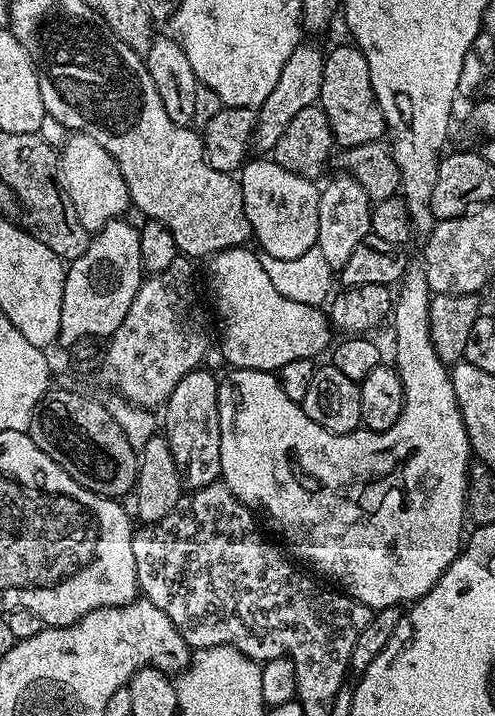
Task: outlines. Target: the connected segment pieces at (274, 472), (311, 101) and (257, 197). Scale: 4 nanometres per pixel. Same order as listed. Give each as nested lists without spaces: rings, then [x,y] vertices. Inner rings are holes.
[[[409,267],[398,284],[398,291],[394,296],[394,307],[390,317],[392,336],[396,339],[396,361],[394,361],[394,367],[402,378],[402,386],[404,387],[402,414],[398,418],[398,422],[394,422],[394,426],[390,426],[390,430],[382,430],[381,432],[357,430],[348,432],[344,436],[333,436],[322,426],[318,426],[313,422],[304,413],[301,405],[295,404],[290,398],[286,398],[286,390],[282,390],[279,379],[270,372],[250,370],[249,368],[232,368],[229,371],[229,376],[225,380],[223,377],[219,381],[218,422],[220,423],[220,433],[222,434],[222,466],[220,467],[220,475],[224,485],[247,508],[252,509],[253,513],[268,512],[273,526],[280,531],[281,538],[292,547],[293,553],[291,552],[291,555],[297,561],[305,560],[313,568],[311,571],[317,577],[325,576],[326,579],[333,580],[333,582],[328,582],[331,582],[337,589],[343,590],[347,595],[353,596],[355,600],[362,602],[367,608],[373,610],[408,606],[422,599],[438,582],[438,578],[442,578],[442,574],[454,562],[454,558],[460,555],[462,537],[465,535],[468,469],[473,463],[474,457],[472,455],[472,447],[468,441],[468,435],[466,434],[466,426],[462,422],[458,398],[454,394],[449,365],[440,361],[438,354],[434,354],[434,342],[430,342],[429,299],[430,293],[428,291],[428,283],[424,277],[423,267]]]
[[[301,42],[296,47],[294,54],[286,58],[286,66],[282,66],[282,75],[278,78],[278,86],[270,90],[270,98],[262,102],[256,113],[256,129],[252,135],[252,148],[260,151],[260,154],[275,153],[278,141],[282,139],[282,133],[290,126],[301,110],[313,107],[320,99],[322,90],[322,70],[324,69],[323,51],[319,52],[314,45]]]
[[[272,158],[249,159],[238,173],[242,198],[246,206],[246,218],[252,227],[255,243],[260,243],[259,251],[268,258],[298,258],[298,254],[306,254],[306,250],[316,247],[318,238],[318,202],[320,188],[316,180],[307,180],[277,164]]]

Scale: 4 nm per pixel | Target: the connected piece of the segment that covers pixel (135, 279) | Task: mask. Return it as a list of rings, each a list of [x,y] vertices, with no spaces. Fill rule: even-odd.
[[[128,218],[106,222],[106,226],[89,239],[86,254],[67,265],[59,343],[71,346],[88,337],[112,337],[118,326],[122,326],[122,318],[126,318],[126,310],[130,310],[130,302],[134,302],[141,283],[140,228]]]

